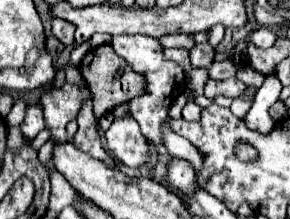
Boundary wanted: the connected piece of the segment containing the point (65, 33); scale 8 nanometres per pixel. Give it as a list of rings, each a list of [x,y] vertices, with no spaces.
[[[53,20],[53,34],[65,44],[73,44],[75,36],[73,36],[73,24],[69,24],[67,20]]]

